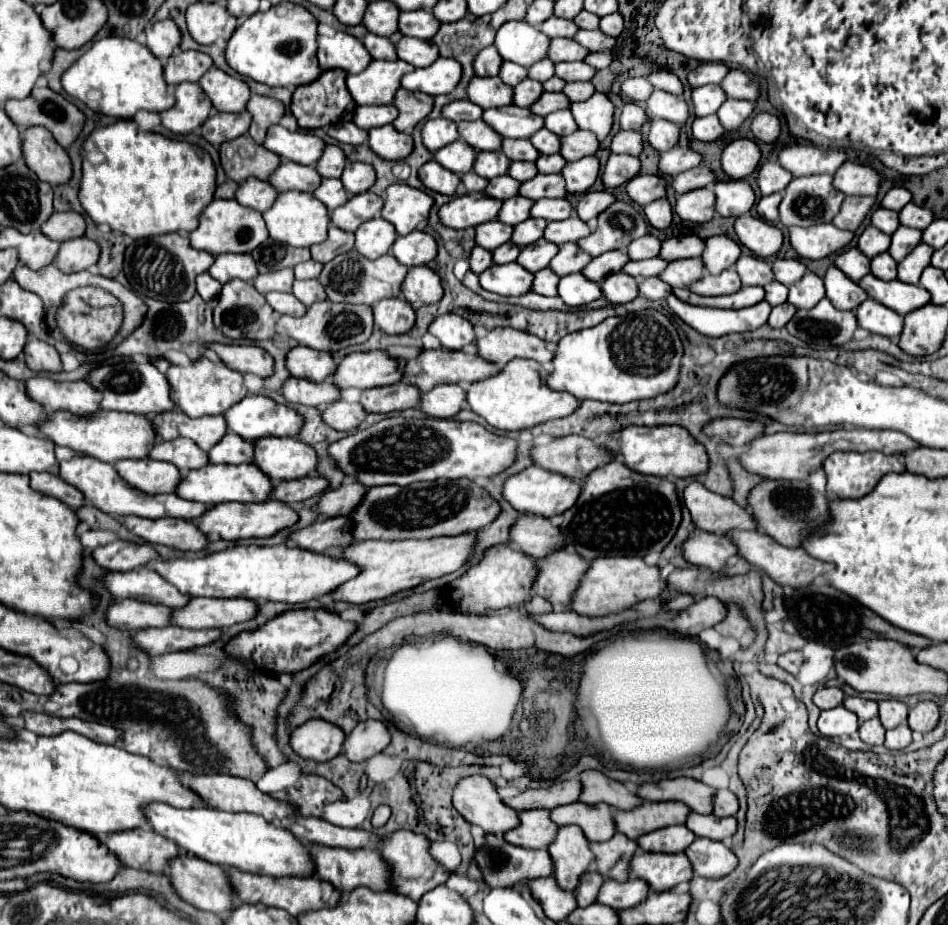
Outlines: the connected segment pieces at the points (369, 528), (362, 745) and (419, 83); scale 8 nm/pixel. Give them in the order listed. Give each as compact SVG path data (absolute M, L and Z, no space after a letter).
M439 479L413 483L409 487L385 485L371 487L361 505L351 513L355 541L367 539L431 539L443 535L459 535L465 531L479 531L493 523L499 515L499 503L477 483L469 479Z
M367 719L367 721L361 721L353 729L353 733L345 739L345 755L351 761L361 763L381 753L389 743L391 743L391 733L385 727L385 723Z
M439 57L427 69L415 69L413 73L405 75L403 87L409 91L421 91L427 95L447 95L451 93L461 81L461 63L449 57Z

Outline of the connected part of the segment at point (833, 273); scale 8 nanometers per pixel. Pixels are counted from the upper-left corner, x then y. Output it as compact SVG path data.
M829 267L823 281L827 299L841 311L853 311L867 299L867 293L837 267Z

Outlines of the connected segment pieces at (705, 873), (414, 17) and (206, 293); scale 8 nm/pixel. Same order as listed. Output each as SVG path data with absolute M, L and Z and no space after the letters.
M697 837L685 853L695 873L705 879L721 879L729 875L739 863L737 855L731 849L727 849L723 843L703 837Z
M409 11L399 15L399 31L407 37L429 41L435 37L439 27L441 21L435 15L431 15L431 11Z
M201 273L201 275L197 277L197 293L199 293L205 301L215 299L215 297L219 295L221 287L223 287L223 285L221 285L217 279L213 279L209 273Z

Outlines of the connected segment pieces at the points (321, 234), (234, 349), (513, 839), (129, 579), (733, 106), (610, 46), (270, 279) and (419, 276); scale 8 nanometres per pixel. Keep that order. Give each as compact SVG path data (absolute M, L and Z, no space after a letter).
M279 193L277 203L263 213L263 219L269 229L269 237L281 243L289 243L291 247L311 247L317 243L323 243L327 239L327 229L329 229L329 209L315 199L311 193Z
M209 345L229 369L239 373L253 373L261 379L267 379L273 375L273 357L255 345Z
M535 809L519 813L521 825L509 833L505 833L505 841L525 847L525 849L547 849L555 837L559 825L551 821L549 809Z
M141 567L135 571L125 573L109 573L105 577L105 585L111 591L113 599L135 599L135 601L147 601L147 603L161 603L167 607L185 607L191 599L191 595L185 595L177 591L169 581L165 581L155 571Z
M727 99L721 105L721 109L717 111L717 115L719 115L721 125L727 131L733 131L733 129L739 129L743 125L743 121L747 121L753 115L753 109L755 109L755 103L751 103L751 101Z
M585 29L579 31L575 41L581 43L583 47L587 47L589 51L613 51L617 45L615 37L609 37L601 31L585 31Z
M281 269L281 271L271 271L265 275L257 275L257 279L253 279L253 285L259 293L269 293L269 291L283 291L289 293L293 287L295 275L293 269Z
M427 265L421 267L411 267L403 285L401 285L403 297L417 309L421 305L437 303L443 295L441 279L435 275L433 269Z

